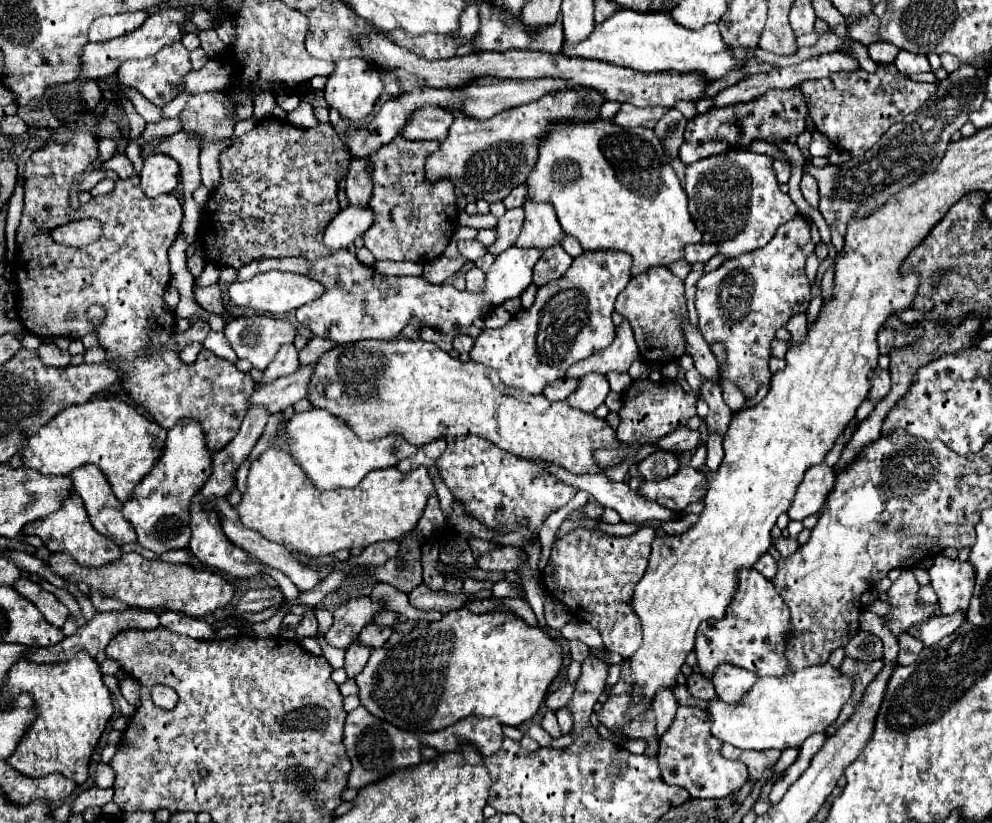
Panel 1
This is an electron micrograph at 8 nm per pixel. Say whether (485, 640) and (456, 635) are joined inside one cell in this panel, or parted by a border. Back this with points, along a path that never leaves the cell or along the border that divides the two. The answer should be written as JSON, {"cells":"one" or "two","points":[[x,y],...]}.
{"cells":"one","points":[[470,637]]}

